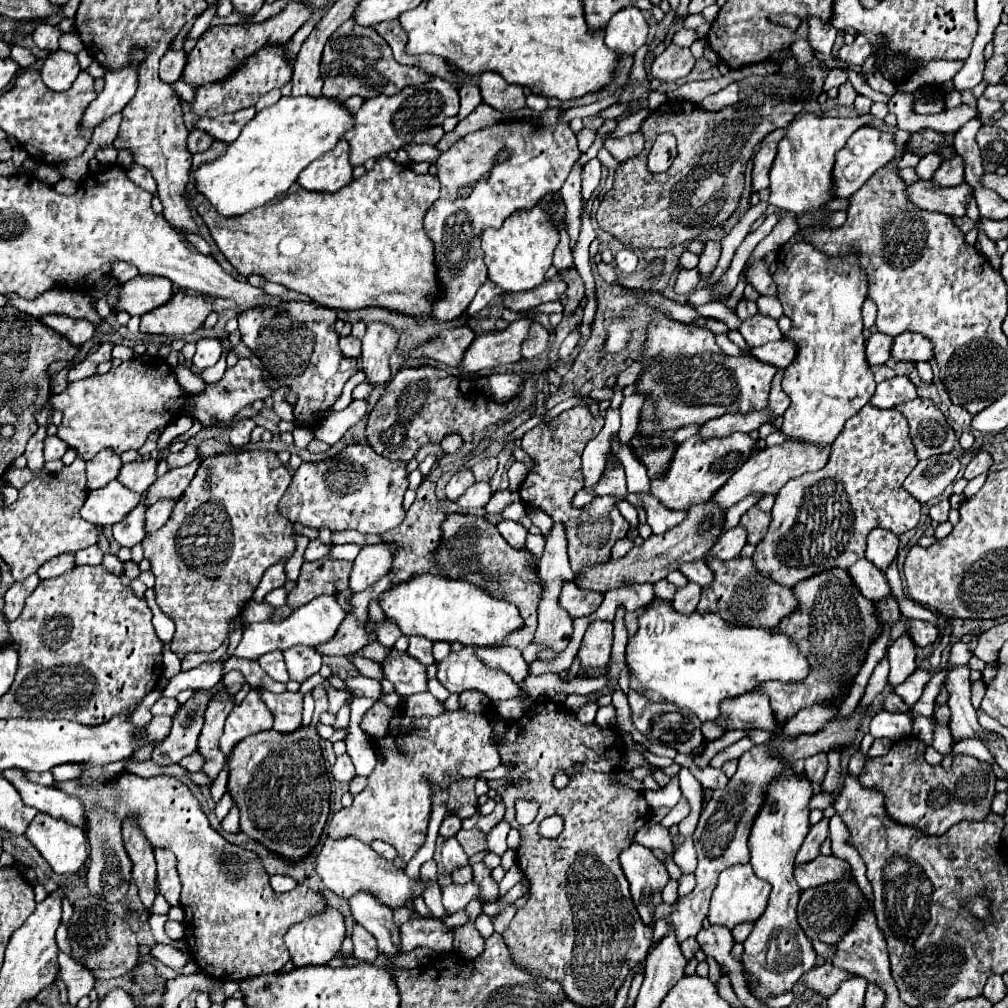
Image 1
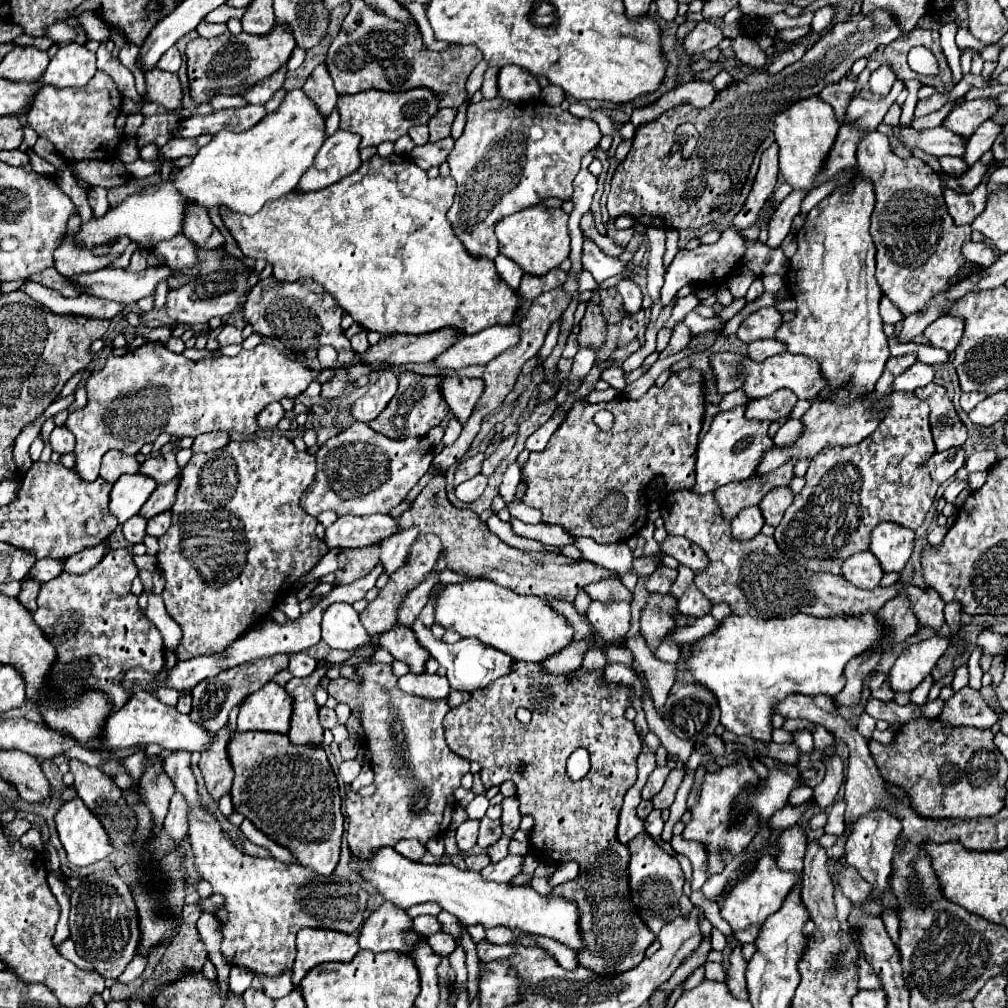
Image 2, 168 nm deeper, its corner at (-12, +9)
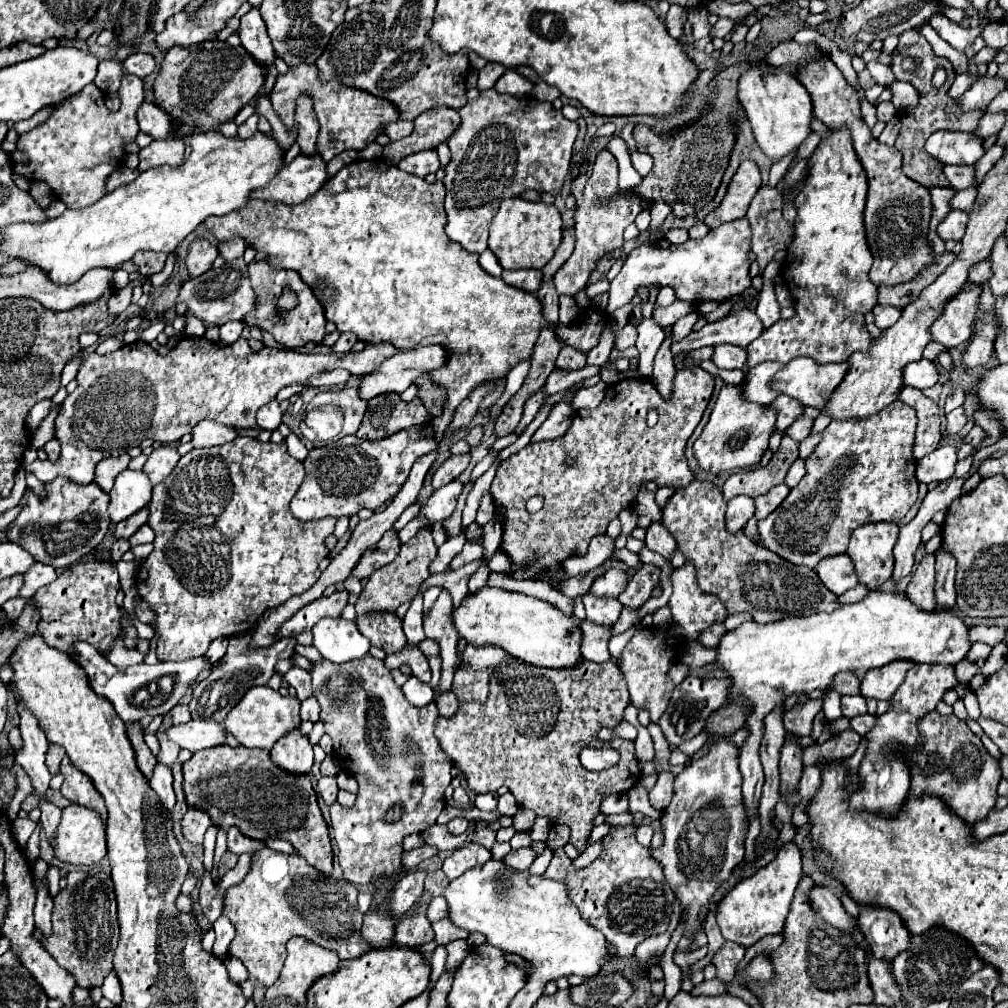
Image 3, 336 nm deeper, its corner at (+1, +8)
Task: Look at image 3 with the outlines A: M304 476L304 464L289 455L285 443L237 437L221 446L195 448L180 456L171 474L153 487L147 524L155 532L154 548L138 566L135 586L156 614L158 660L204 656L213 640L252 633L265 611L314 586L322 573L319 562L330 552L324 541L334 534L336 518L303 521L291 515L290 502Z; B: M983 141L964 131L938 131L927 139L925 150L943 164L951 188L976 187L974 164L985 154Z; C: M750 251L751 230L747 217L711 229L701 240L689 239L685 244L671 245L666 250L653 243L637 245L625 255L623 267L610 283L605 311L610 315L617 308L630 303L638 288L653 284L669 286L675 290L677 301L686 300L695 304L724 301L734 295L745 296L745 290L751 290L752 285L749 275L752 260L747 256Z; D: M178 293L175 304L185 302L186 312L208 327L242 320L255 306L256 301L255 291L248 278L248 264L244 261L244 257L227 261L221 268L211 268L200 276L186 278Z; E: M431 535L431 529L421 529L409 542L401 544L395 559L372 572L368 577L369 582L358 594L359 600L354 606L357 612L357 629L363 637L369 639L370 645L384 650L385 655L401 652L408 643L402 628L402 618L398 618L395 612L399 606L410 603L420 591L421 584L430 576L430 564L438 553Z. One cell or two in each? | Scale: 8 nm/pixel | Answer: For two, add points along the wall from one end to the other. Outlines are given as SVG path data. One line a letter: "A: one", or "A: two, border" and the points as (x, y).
A: one
B: two, border (944, 165), (959, 164), (973, 165)
C: one
D: one
E: two, border (394, 613), (383, 611), (365, 614), (357, 619)

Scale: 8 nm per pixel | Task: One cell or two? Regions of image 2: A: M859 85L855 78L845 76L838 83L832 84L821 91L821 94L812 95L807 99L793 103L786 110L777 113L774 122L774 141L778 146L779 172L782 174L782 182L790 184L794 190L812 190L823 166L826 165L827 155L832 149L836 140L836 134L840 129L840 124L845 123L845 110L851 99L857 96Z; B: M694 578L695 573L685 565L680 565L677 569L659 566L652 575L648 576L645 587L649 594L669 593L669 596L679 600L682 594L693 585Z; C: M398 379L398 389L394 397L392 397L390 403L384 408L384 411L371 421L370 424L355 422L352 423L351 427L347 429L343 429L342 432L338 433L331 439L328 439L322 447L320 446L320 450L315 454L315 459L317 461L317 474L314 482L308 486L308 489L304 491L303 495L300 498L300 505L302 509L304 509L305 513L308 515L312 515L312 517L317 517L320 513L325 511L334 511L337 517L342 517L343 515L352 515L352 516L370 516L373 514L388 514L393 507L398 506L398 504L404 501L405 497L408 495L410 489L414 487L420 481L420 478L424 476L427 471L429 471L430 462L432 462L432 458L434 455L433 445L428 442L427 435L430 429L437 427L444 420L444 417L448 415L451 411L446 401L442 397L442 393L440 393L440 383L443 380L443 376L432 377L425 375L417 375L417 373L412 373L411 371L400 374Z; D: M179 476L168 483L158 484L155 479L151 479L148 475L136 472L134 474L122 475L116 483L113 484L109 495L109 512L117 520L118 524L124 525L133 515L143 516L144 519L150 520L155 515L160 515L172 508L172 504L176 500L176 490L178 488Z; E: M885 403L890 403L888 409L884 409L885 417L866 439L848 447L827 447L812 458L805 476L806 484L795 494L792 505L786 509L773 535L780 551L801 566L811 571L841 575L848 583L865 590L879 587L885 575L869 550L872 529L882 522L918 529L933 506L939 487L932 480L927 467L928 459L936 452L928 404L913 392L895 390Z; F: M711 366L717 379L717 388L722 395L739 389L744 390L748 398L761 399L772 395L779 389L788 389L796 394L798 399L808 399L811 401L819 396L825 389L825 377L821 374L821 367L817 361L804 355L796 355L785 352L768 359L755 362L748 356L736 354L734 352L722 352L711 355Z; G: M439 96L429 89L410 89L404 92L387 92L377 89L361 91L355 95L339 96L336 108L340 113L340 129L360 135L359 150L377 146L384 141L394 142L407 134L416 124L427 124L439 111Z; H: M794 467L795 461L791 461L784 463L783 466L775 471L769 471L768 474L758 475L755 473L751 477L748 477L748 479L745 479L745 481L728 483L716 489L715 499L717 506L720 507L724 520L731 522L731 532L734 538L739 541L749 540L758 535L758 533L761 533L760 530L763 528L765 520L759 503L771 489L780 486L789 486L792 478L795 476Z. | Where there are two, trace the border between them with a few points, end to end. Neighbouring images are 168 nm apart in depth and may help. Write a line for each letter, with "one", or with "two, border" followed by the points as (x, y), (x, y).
A: two, border (821, 94), (820, 97), (833, 108), (833, 114), (840, 123)
B: two, border (677, 569), (677, 574), (669, 587), (669, 592)
C: two, border (369, 424), (373, 430), (394, 439), (406, 438), (408, 436), (424, 436)
D: two, border (158, 484), (139, 509), (139, 513)
E: two, border (868, 550), (852, 554), (840, 566), (841, 574)
F: one
G: one
H: two, border (758, 506), (756, 504), (745, 506), (730, 521)

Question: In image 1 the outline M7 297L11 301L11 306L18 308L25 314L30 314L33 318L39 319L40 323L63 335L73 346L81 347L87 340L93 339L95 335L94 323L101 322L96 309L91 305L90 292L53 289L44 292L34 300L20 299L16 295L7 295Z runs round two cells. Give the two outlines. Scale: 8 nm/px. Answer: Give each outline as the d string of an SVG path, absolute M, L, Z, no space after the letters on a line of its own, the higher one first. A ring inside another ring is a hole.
M53 289L38 296L34 300L20 299L16 295L7 295L11 306L33 318L42 318L46 314L61 314L69 318L86 319L92 323L100 323L96 309L91 305L90 292L67 289Z
M46 314L39 320L40 323L63 335L73 346L81 347L87 340L93 339L95 335L94 323L86 319L69 318L69 316L61 314Z

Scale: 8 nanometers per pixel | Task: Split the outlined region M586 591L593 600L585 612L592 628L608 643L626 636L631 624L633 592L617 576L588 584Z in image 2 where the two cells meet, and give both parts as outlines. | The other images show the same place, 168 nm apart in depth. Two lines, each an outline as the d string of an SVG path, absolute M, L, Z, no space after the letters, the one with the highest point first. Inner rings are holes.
M615 576L601 579L600 582L591 583L586 588L587 595L594 601L601 603L625 601L630 603L634 597L633 592L625 587L625 583Z
M591 601L585 616L592 628L597 629L601 638L610 643L620 639L630 629L630 605L625 601L601 603Z

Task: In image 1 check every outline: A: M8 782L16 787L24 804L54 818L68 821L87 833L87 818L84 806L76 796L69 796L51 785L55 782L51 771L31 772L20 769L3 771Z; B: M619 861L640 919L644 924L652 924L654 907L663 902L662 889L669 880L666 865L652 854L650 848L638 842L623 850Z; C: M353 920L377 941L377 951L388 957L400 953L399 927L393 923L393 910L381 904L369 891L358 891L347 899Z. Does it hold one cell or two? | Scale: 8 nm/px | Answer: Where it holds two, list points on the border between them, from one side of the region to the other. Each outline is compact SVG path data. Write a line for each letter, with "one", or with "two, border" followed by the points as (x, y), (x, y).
A: two, border (23, 771), (23, 774), (30, 781), (50, 786)
B: one
C: one

